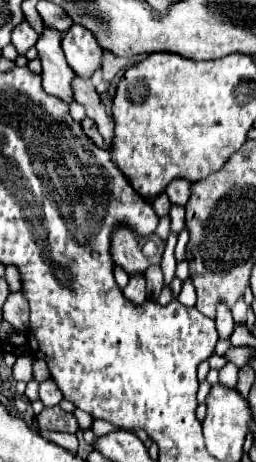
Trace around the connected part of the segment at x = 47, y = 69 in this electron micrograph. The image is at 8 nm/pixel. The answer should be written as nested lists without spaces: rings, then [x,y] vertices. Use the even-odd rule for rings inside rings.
[[[43,26],[43,34],[35,44],[39,52],[39,60],[43,66],[43,88],[47,94],[53,94],[65,102],[73,102],[71,80],[75,72],[71,72],[69,64],[65,62],[61,50],[61,32],[49,26]]]

